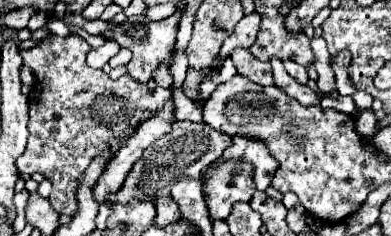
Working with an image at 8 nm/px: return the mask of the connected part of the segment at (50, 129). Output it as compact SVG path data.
M48 33L48 37L44 37L40 45L22 51L22 59L32 69L36 81L30 91L30 137L26 151L20 155L16 167L22 173L38 171L46 179L50 179L50 203L58 213L74 215L74 211L78 211L78 183L82 181L82 175L90 161L106 151L106 143L110 139L122 139L122 143L126 143L126 139L130 139L130 135L134 135L134 131L138 129L138 123L142 123L142 119L150 119L150 115L154 115L154 111L158 111L158 107L162 107L162 103L170 99L172 91L160 87L154 79L150 79L148 83L138 83L126 73L114 81L102 69L90 69L86 65L86 41L72 33L66 37Z

